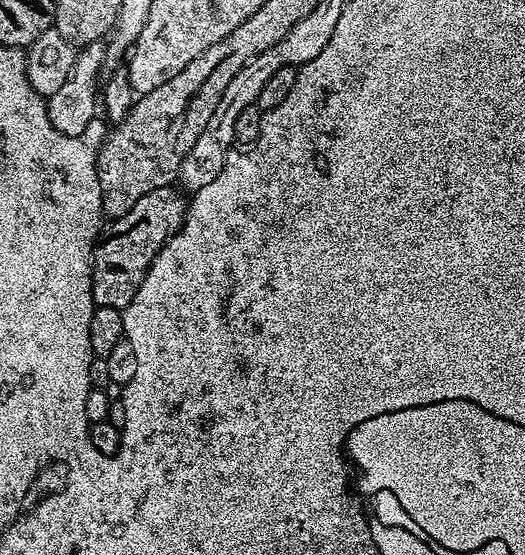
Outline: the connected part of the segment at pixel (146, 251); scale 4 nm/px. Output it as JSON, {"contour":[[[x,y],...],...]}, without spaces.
{"contour":[[[168,185],[143,195],[143,199],[139,199],[139,203],[135,203],[127,215],[116,218],[117,233],[98,240],[93,251],[94,306],[120,310],[128,307],[131,299],[135,299],[135,291],[139,291],[139,283],[143,283],[155,255],[161,253],[161,248],[169,242],[177,228],[185,224],[186,208],[187,201],[182,190]]]}

